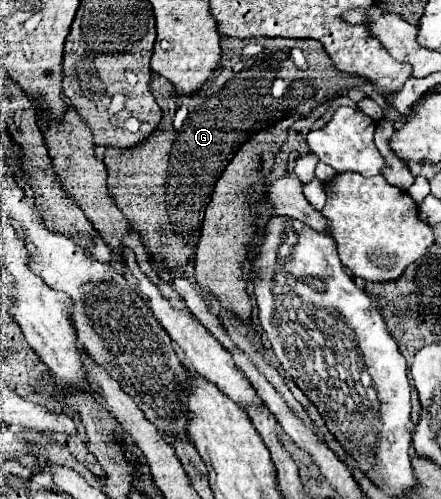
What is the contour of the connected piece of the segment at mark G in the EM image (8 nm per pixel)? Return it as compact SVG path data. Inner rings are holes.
M223 37L221 39L221 49L223 57L213 73L213 77L207 81L203 91L179 99L179 107L187 107L187 119L183 121L181 127L169 125L169 115L165 123L165 115L155 129L155 133L149 137L149 141L143 141L131 149L113 149L107 147L105 151L105 167L109 173L107 187L113 199L117 201L117 207L123 211L127 217L131 229L139 231L143 245L155 265L159 269L169 269L169 271L181 271L195 255L195 247L199 243L201 235L201 223L205 215L205 207L209 203L209 195L213 193L215 181L219 179L219 173L227 167L231 161L235 149L251 137L251 133L257 133L257 129L263 129L267 125L273 125L275 121L287 117L287 115L307 115L311 109L315 109L323 97L337 97L345 95L349 89L359 87L367 83L367 79L361 79L357 75L349 75L343 71L337 71L331 57L325 53L323 45L315 39L267 39L263 41L263 53L255 57L243 57L243 49L251 45L253 41L249 39L235 39L235 37ZM293 47L299 47L305 55L305 69L299 69L295 61L291 59L289 51ZM281 77L281 99L273 97L271 87L273 83Z

